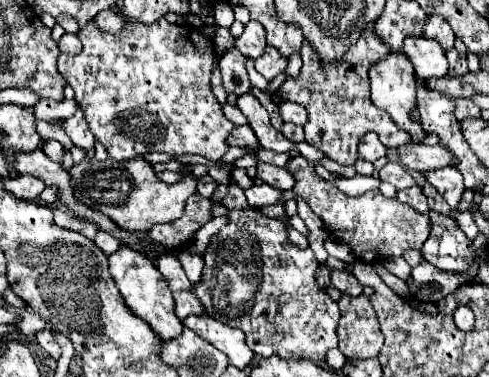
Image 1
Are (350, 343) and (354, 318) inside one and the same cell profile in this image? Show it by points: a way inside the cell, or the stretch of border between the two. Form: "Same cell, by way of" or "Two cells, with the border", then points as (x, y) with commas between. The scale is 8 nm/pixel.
Same cell, by way of (350, 329)

